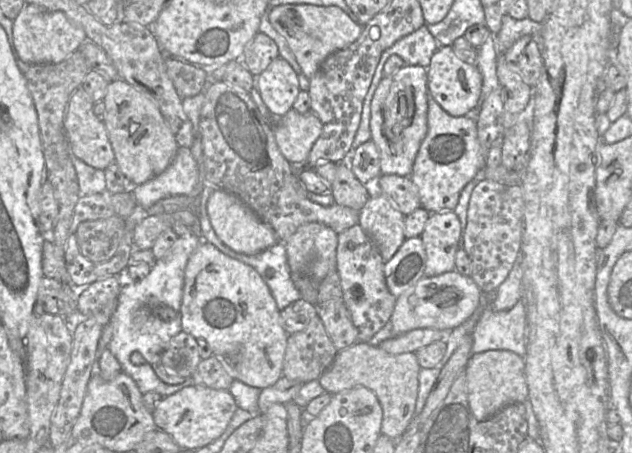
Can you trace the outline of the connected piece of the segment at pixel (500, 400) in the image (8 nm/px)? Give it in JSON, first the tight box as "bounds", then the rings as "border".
{"bounds":[466,350,528,421],"border":[[[508,350],[472,354],[466,366],[468,401],[475,418],[485,421],[506,405],[528,399],[524,357]]]}

